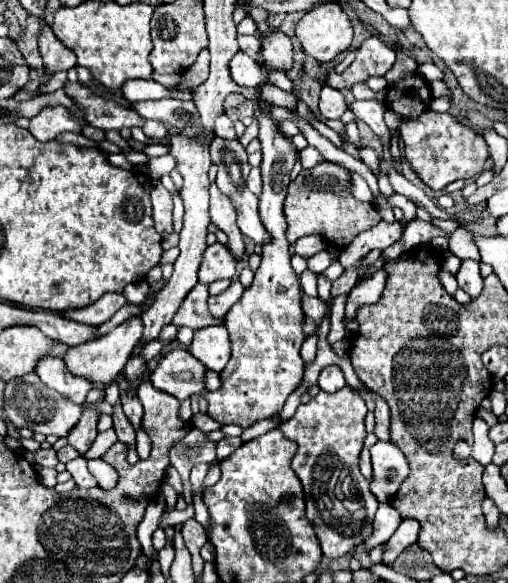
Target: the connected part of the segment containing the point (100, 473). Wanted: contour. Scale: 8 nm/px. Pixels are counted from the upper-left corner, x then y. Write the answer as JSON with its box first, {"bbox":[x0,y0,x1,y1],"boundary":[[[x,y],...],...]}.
{"bbox":[88,459,118,489],"boundary":[[[88,459],[88,471],[94,475],[102,489],[112,489],[118,481],[118,473],[114,471],[114,467],[102,459]]]}

